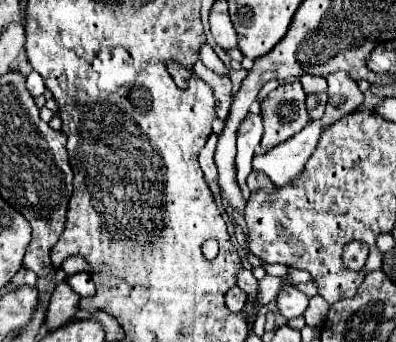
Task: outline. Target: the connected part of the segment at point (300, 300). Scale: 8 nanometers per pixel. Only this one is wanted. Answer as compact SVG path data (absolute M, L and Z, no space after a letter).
M283 286L281 292L277 294L275 312L285 316L287 320L291 320L291 318L303 316L307 304L309 304L309 298L303 292L299 292L295 286Z

